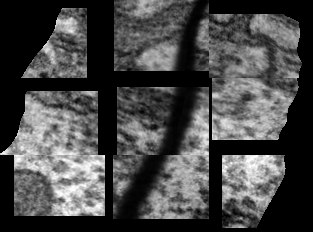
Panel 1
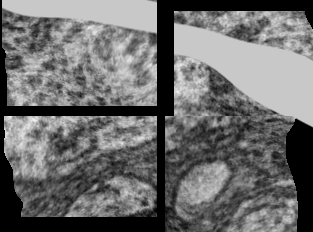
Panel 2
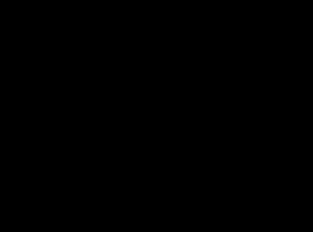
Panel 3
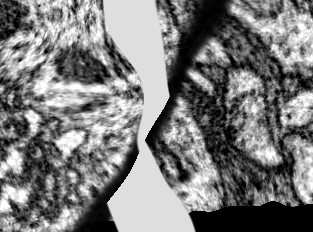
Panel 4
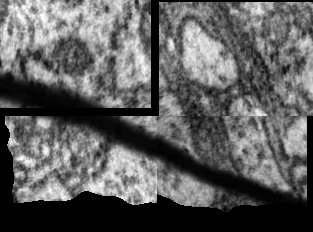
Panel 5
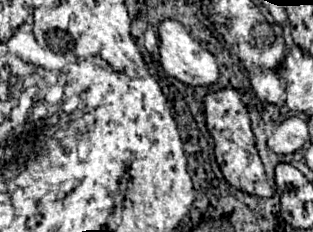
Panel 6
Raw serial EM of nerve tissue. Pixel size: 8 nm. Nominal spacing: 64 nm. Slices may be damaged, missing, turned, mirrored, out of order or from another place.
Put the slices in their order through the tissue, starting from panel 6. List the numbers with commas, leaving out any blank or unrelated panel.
6, 5, 4, 2, 1

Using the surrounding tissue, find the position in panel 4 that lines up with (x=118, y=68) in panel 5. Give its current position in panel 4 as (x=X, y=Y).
(x=127, y=72)

